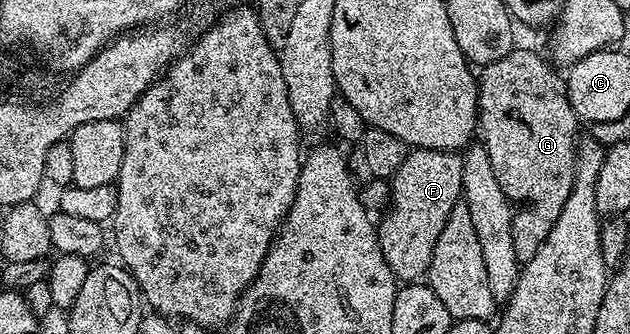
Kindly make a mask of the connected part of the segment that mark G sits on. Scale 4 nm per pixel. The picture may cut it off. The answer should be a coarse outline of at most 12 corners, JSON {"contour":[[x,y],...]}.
{"contour":[[543,54],[477,78],[480,137],[530,261],[574,186],[578,116]]}

